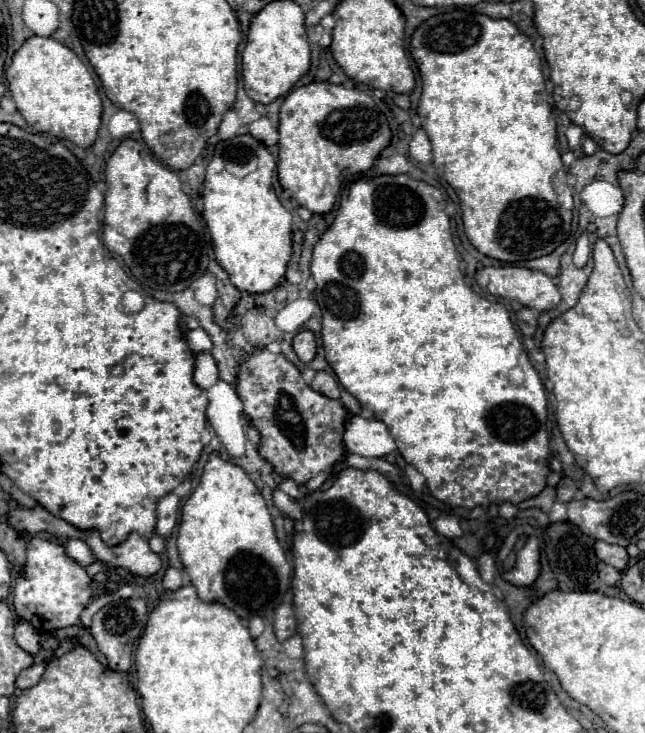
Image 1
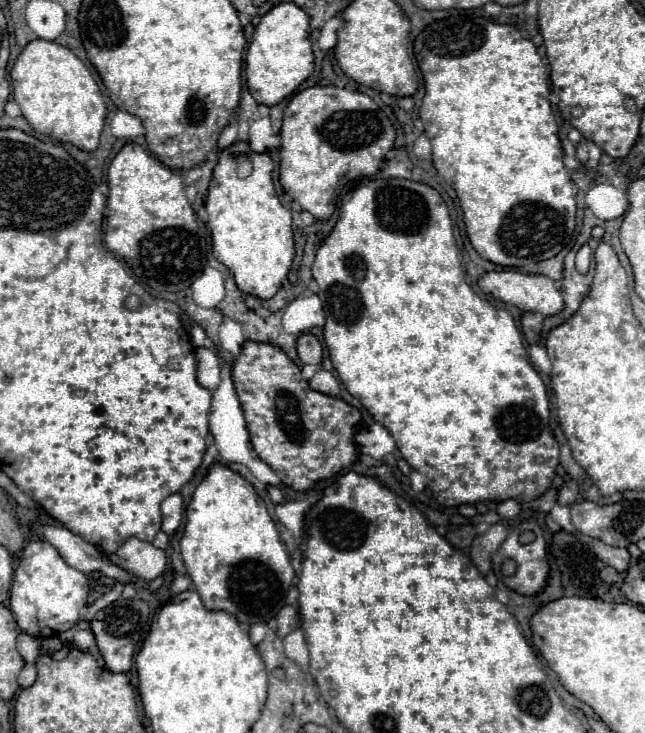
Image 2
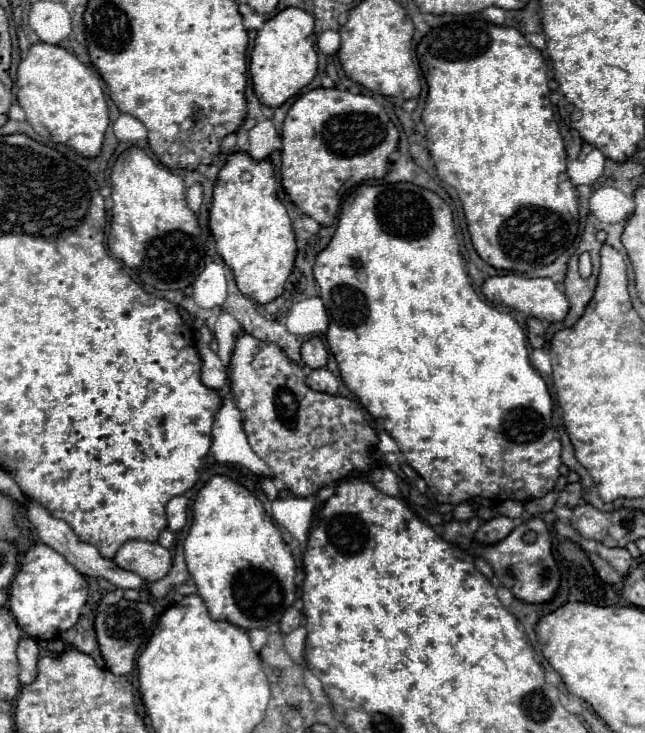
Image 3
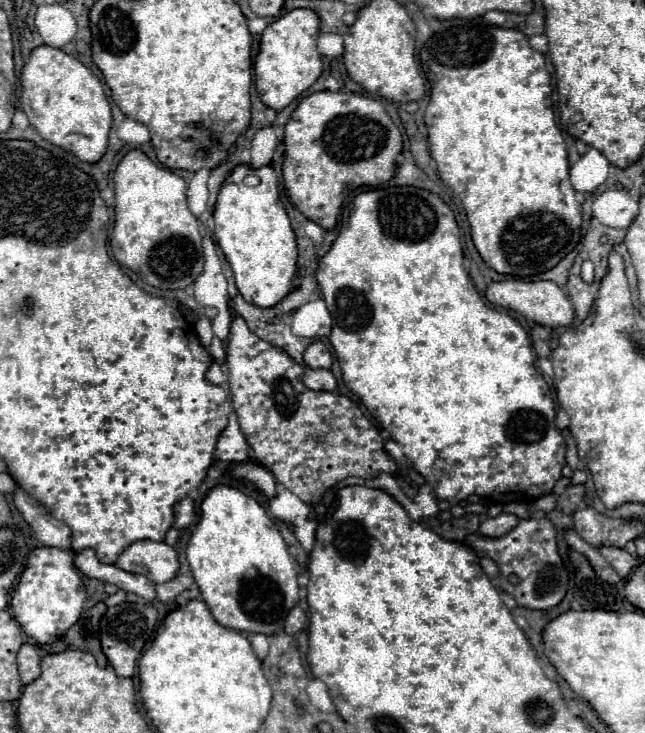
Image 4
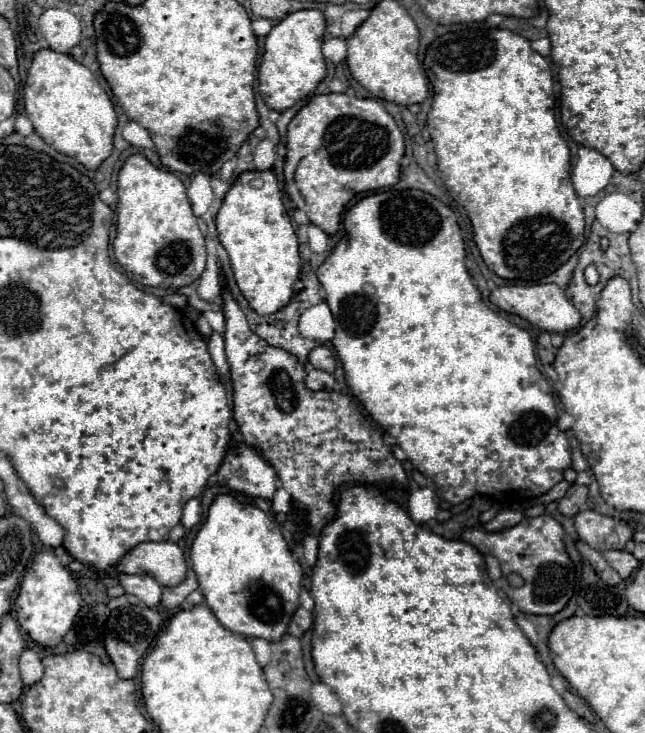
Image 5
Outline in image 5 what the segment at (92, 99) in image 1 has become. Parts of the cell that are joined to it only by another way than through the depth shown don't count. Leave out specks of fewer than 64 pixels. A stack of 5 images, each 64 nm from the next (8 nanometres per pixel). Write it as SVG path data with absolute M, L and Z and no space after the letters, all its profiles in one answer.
M38 50L28 68L24 84L24 108L34 130L54 150L76 158L86 168L98 168L112 152L116 114L108 94L96 76L70 54L56 50Z

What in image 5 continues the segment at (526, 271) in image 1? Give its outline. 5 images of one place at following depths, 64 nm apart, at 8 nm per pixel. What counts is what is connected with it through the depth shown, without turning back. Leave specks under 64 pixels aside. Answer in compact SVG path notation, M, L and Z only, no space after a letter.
M506 284L506 286L498 286L490 292L490 302L494 306L498 306L500 310L518 314L520 318L528 320L536 328L548 330L548 332L568 332L580 324L578 310L574 308L574 304L566 298L566 294L556 284L532 284L532 286Z

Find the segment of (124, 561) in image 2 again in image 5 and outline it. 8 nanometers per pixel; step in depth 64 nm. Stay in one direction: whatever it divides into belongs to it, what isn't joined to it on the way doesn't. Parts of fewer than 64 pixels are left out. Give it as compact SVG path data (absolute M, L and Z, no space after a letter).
M142 542L116 564L116 570L148 574L162 586L176 586L186 576L186 562L182 548L174 542Z

